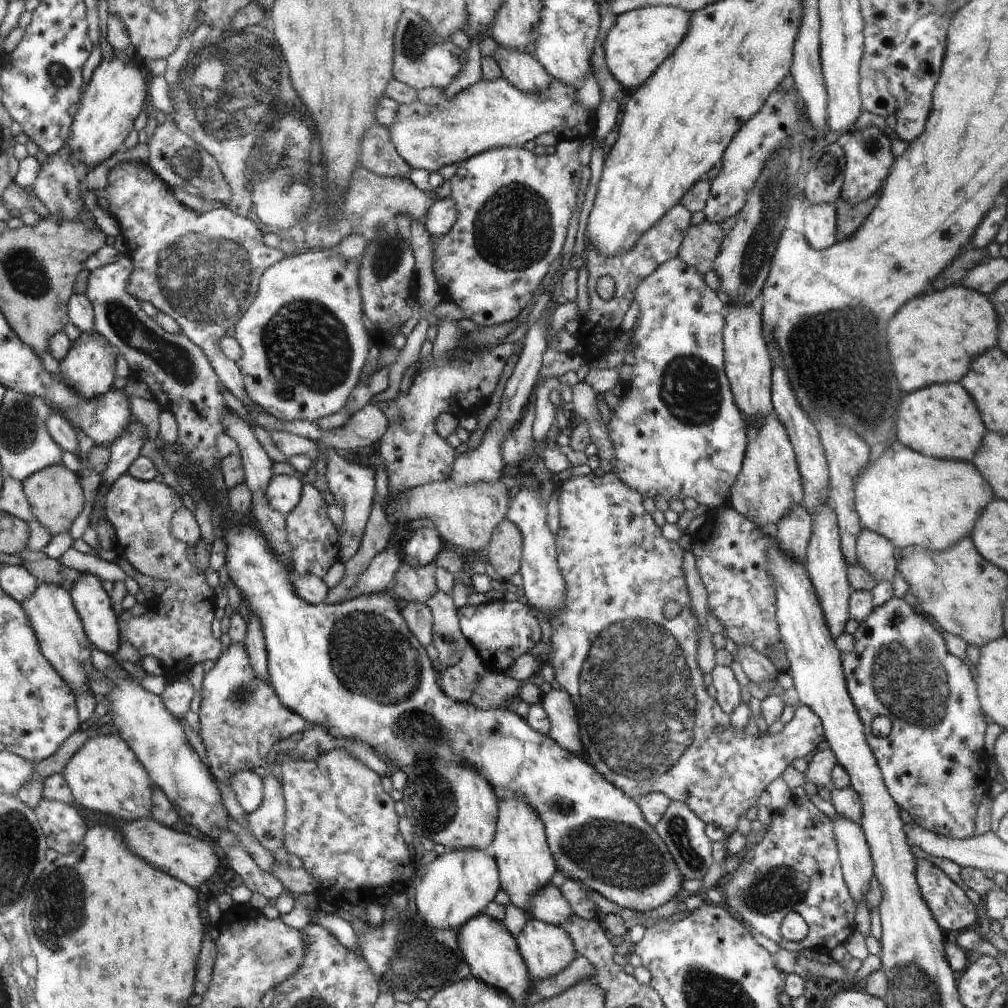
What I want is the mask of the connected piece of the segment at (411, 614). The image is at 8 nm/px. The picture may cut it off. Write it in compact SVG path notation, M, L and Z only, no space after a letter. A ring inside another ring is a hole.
M398 602L400 614L414 638L422 646L432 644L432 614L428 606L420 602Z

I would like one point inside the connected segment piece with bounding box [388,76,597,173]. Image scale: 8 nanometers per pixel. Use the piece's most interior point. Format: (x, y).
(490, 114)

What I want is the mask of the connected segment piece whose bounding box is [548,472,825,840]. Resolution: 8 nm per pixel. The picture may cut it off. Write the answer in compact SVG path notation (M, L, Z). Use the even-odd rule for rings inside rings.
M594 472L590 474L572 474L568 480L557 481L560 489L558 504L560 505L560 522L556 533L556 543L558 544L558 564L560 574L566 580L566 610L556 614L556 618L548 618L551 625L550 643L554 651L552 660L548 663L552 665L555 673L555 680L562 689L572 696L576 705L579 705L580 742L584 752L594 762L596 770L604 774L607 782L620 786L620 790L635 799L650 792L650 782L652 782L652 792L660 792L668 796L670 801L681 801L690 807L703 822L706 822L715 830L720 838L725 840L735 831L740 816L758 804L760 794L766 790L766 786L783 777L788 766L797 758L803 758L808 752L814 752L816 746L825 740L823 722L811 710L810 707L800 705L795 708L794 718L788 722L783 730L778 734L768 732L759 733L756 736L748 735L743 730L734 730L731 724L731 716L725 714L718 702L714 702L704 684L698 668L699 642L700 642L700 618L696 618L696 612L690 608L690 592L688 591L687 578L684 575L684 551L676 542L671 542L660 534L660 528L652 520L652 516L644 510L642 506L642 495L638 491L632 490L626 483L619 479L615 472L605 473L596 476ZM700 678L698 684L694 680Z

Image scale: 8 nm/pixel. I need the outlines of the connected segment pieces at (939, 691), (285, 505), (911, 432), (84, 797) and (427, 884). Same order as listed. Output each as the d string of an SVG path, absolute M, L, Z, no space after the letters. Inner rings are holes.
M893 597L888 603L875 608L875 610L858 626L853 634L855 641L854 650L844 654L843 666L847 676L848 691L851 692L851 698L856 698L856 706L860 706L860 714L864 714L864 726L871 726L873 719L877 716L886 716L892 721L892 732L886 738L878 738L871 732L868 732L868 742L872 742L872 750L876 750L876 758L880 758L880 766L884 766L884 778L888 778L888 790L892 790L892 798L900 809L908 812L910 817L923 823L927 830L938 835L952 836L952 838L971 838L975 834L976 810L984 800L984 794L988 792L990 786L990 777L994 776L994 766L991 758L982 758L984 750L984 722L983 708L980 708L978 702L979 694L976 694L976 684L972 680L972 674L968 668L958 660L955 655L947 649L947 644L942 640L940 632L932 628L932 624L916 614L902 598Z
M272 476L266 488L270 510L286 516L292 513L303 498L303 481L296 476Z
M941 383L916 390L904 398L896 440L930 457L973 462L987 432L971 395L959 383Z
M119 733L98 734L90 738L70 760L64 776L74 798L84 807L132 821L153 817L155 782Z
M476 848L447 849L421 868L422 879L416 886L417 912L424 918L426 926L432 926L434 930L458 930L470 918L485 912L484 908L494 900L502 881L490 852Z

